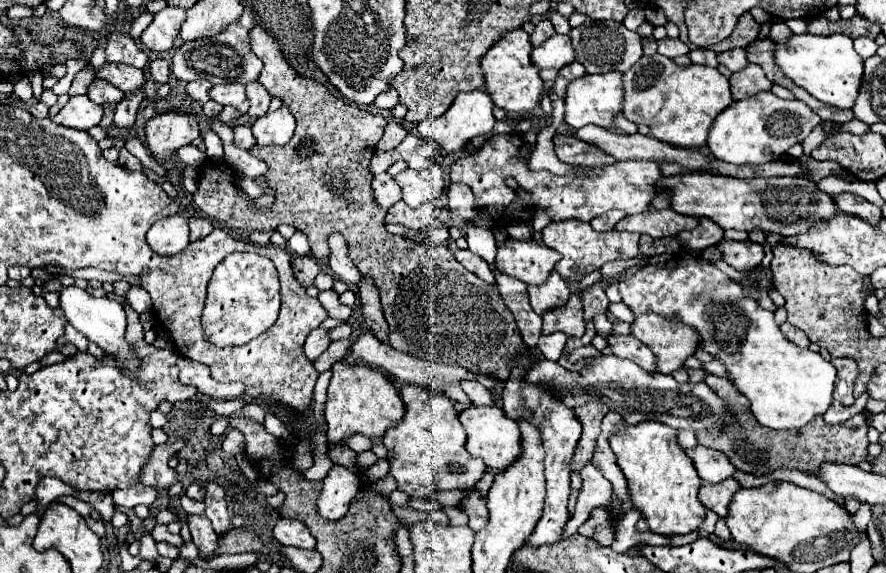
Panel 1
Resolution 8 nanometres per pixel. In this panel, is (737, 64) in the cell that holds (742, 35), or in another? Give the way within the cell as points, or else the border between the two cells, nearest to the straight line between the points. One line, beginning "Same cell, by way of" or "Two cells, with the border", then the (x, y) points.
Two cells, with the border (717, 54), (724, 53), (724, 51), (728, 51), (728, 49), (745, 48)

